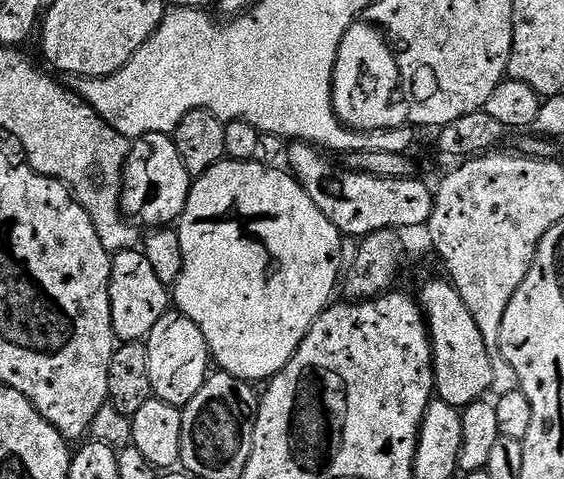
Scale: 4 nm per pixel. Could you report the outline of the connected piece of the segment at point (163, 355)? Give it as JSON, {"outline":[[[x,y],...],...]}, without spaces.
{"outline":[[[169,311],[161,319],[157,319],[157,327],[149,331],[146,342],[149,355],[149,383],[152,394],[158,400],[178,405],[188,405],[201,391],[209,376],[209,354],[205,335],[201,335],[201,327],[193,323],[184,313]]]}

